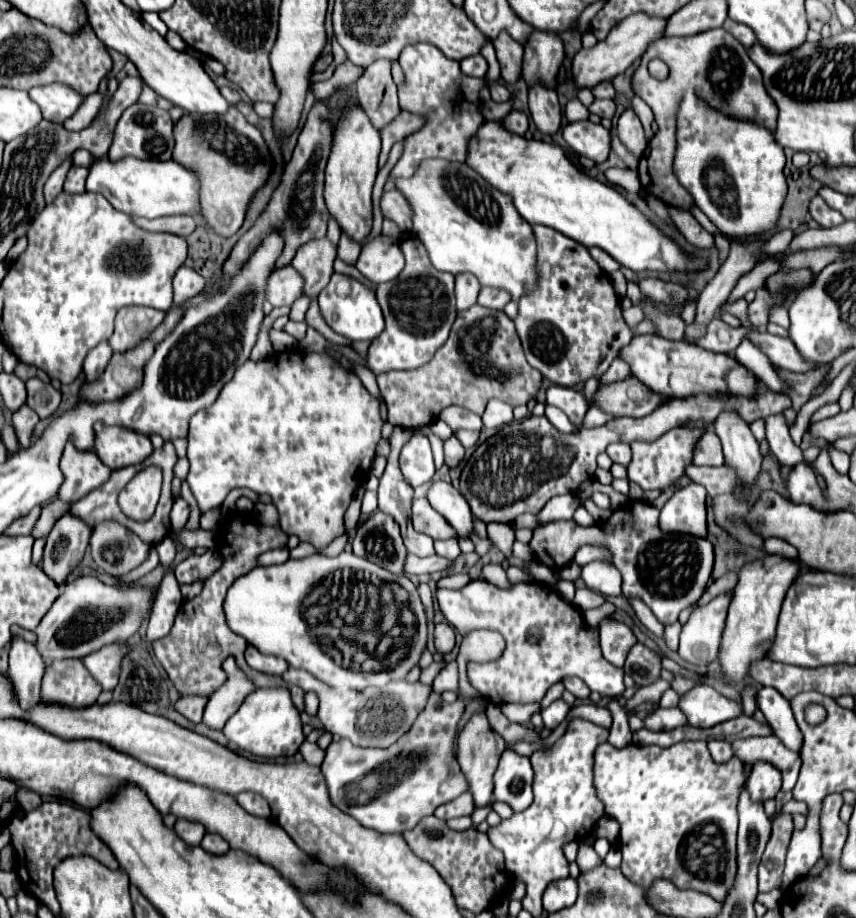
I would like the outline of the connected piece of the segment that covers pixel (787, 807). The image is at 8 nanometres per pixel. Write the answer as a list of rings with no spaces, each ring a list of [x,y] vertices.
[[[794,799],[788,801],[781,809],[780,812],[776,812],[774,816],[772,816],[772,820],[779,816],[782,813],[789,813],[791,815],[800,813],[807,815],[808,814],[808,808],[807,805],[804,802],[796,801]]]

